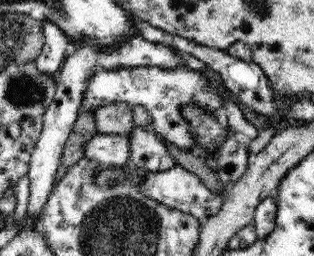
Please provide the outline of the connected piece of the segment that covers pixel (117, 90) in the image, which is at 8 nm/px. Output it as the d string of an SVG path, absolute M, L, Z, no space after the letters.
M182 65L175 69L165 69L163 66L118 67L112 70L97 68L88 77L79 114L96 112L97 107L116 101L123 101L131 107L143 105L151 114L152 133L164 145L171 143L183 151L190 152L195 147L195 133L185 117L186 105L195 104L195 107L203 108L205 113L212 115L217 115L221 111L219 107L223 107L221 97L209 87L209 83L203 83L201 79L205 79L201 73L195 73L188 67L185 69Z

